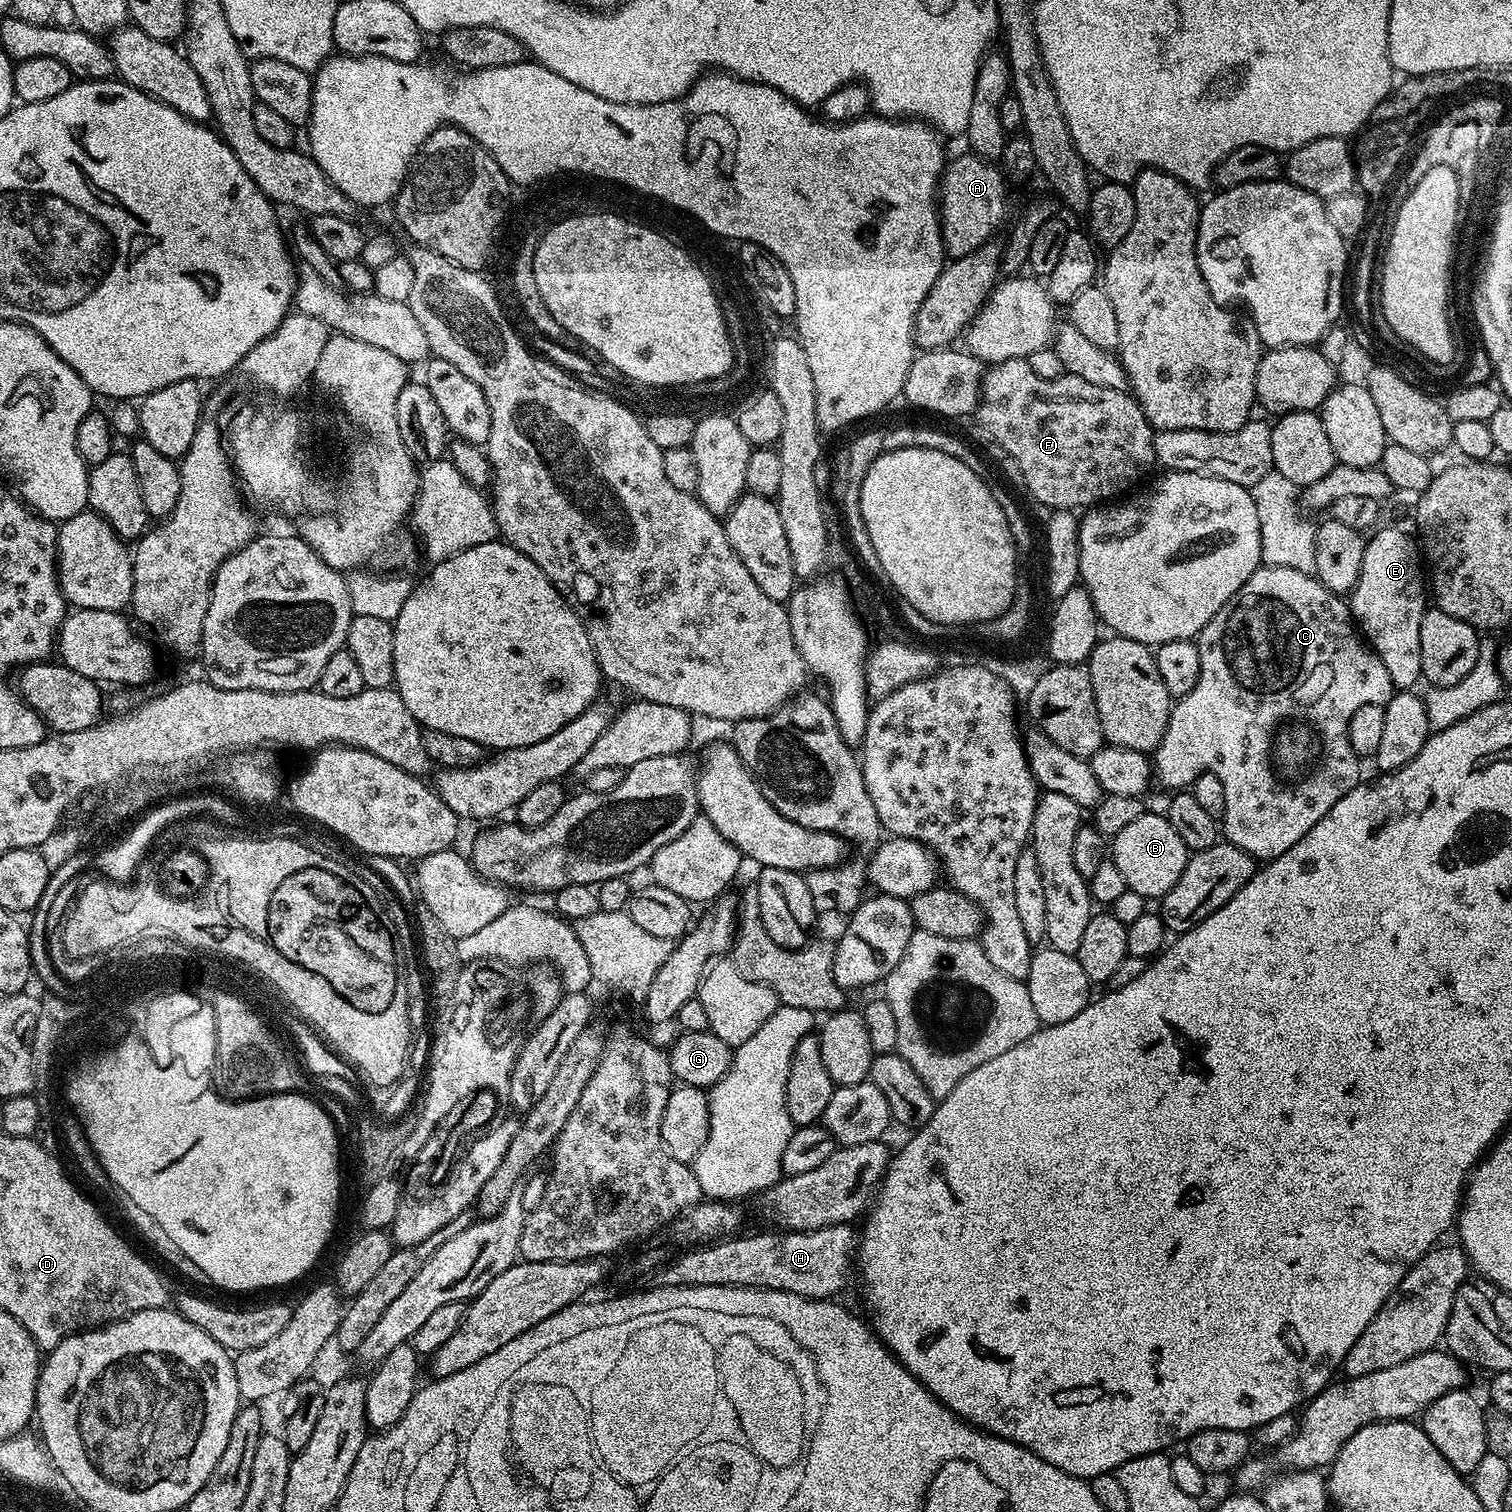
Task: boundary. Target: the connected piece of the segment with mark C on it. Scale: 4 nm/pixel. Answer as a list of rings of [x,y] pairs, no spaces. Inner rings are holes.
[[[1260,566],[1244,585],[1242,592],[1238,603],[1231,609],[1232,617],[1228,620],[1224,637],[1217,644],[1201,651],[1200,677],[1195,688],[1191,688],[1175,701],[1164,740],[1154,753],[1154,772],[1158,780],[1160,776],[1161,782],[1172,788],[1171,790],[1187,789],[1203,772],[1218,774],[1218,778],[1222,778],[1222,786],[1226,786],[1226,810],[1222,817],[1225,839],[1257,861],[1271,862],[1289,852],[1302,838],[1306,838],[1306,834],[1310,834],[1310,830],[1314,830],[1314,826],[1318,826],[1318,822],[1328,816],[1328,812],[1340,798],[1361,783],[1362,760],[1352,749],[1348,737],[1350,718],[1354,718],[1354,712],[1362,706],[1387,704],[1388,699],[1394,695],[1394,689],[1390,674],[1386,674],[1386,666],[1382,666],[1382,658],[1378,658],[1378,654],[1372,651],[1358,631],[1349,605],[1345,601],[1343,604],[1340,601],[1343,599],[1321,584],[1315,575],[1299,573],[1298,570],[1290,568]]]

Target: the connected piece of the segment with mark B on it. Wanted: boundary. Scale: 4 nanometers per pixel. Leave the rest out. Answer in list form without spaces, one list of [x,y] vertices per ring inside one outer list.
[[[1152,810],[1145,811],[1110,842],[1111,863],[1122,870],[1128,891],[1142,894],[1145,898],[1163,898],[1182,878],[1189,859],[1190,850],[1167,815],[1155,816]]]

